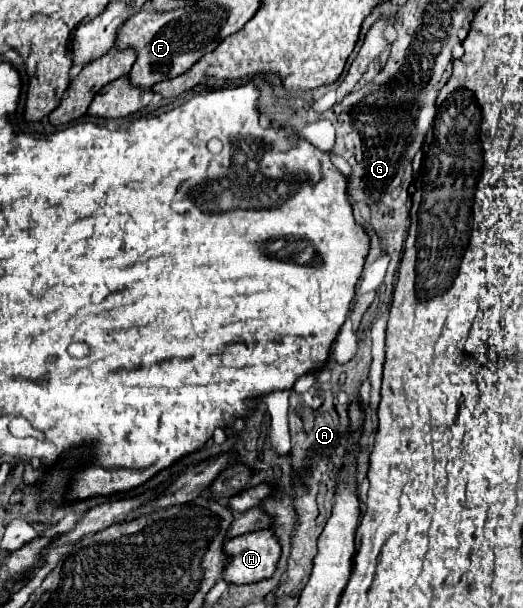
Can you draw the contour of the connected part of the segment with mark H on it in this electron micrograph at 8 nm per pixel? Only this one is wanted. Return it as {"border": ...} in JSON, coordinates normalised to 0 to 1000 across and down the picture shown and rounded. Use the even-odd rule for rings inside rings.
{"border":[[[493,872],[493,875],[482,875],[478,882],[455,882],[440,891],[432,891],[424,908],[428,908],[428,914],[432,911],[440,914],[436,928],[428,931],[424,954],[436,961],[447,961],[447,964],[459,964],[459,961],[482,961],[482,957],[516,951],[524,944],[524,934],[532,928],[532,914],[535,914],[535,895],[532,895],[532,888],[524,888],[524,882],[516,882],[516,875]]]}

